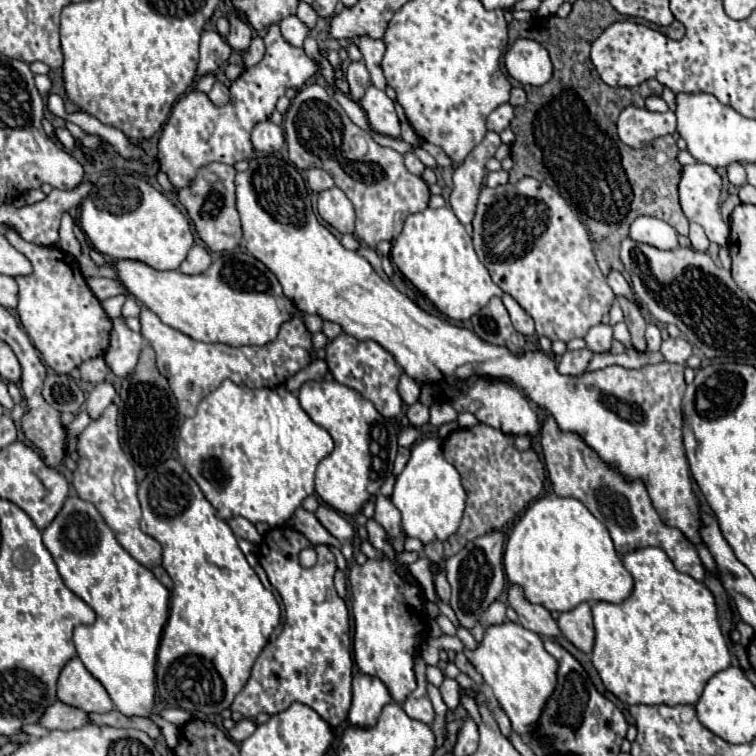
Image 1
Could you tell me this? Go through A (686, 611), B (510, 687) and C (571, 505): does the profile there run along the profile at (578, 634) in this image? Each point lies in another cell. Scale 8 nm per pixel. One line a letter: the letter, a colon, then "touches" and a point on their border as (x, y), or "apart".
A: touches (594, 629)
B: apart
C: touches (576, 606)

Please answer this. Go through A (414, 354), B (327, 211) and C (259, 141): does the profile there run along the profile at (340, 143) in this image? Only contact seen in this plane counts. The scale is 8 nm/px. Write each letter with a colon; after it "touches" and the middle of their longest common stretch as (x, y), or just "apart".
A: touches (292, 163)
B: touches (351, 204)
C: touches (284, 135)

